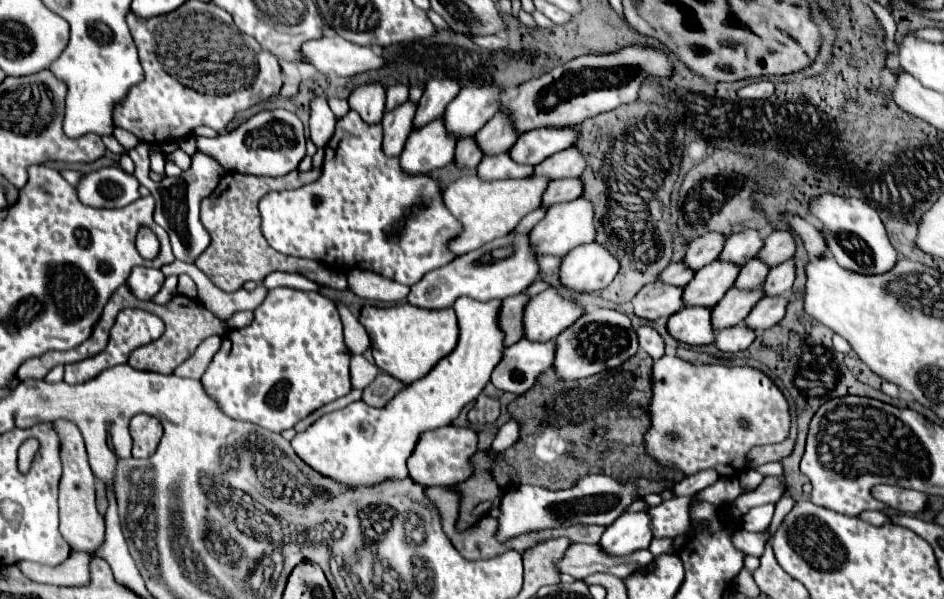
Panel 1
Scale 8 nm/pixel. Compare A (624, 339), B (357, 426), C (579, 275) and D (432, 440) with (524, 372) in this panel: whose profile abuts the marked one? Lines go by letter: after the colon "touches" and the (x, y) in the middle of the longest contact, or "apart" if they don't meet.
A: touches (555, 352)
B: touches (495, 366)
C: apart
D: apart

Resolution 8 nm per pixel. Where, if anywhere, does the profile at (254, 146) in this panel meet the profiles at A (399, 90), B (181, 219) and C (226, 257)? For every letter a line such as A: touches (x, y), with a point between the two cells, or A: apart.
A: apart
B: touches (215, 159)
C: touches (261, 175)

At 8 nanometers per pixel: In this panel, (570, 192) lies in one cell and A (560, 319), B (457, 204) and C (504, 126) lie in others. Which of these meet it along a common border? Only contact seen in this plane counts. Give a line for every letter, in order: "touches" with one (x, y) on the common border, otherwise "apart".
A: apart
B: touches (543, 192)
C: apart

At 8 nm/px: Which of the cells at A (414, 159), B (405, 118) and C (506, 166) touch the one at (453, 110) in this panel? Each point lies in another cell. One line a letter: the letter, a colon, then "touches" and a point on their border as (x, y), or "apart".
A: touches (447, 129)
B: apart
C: apart

